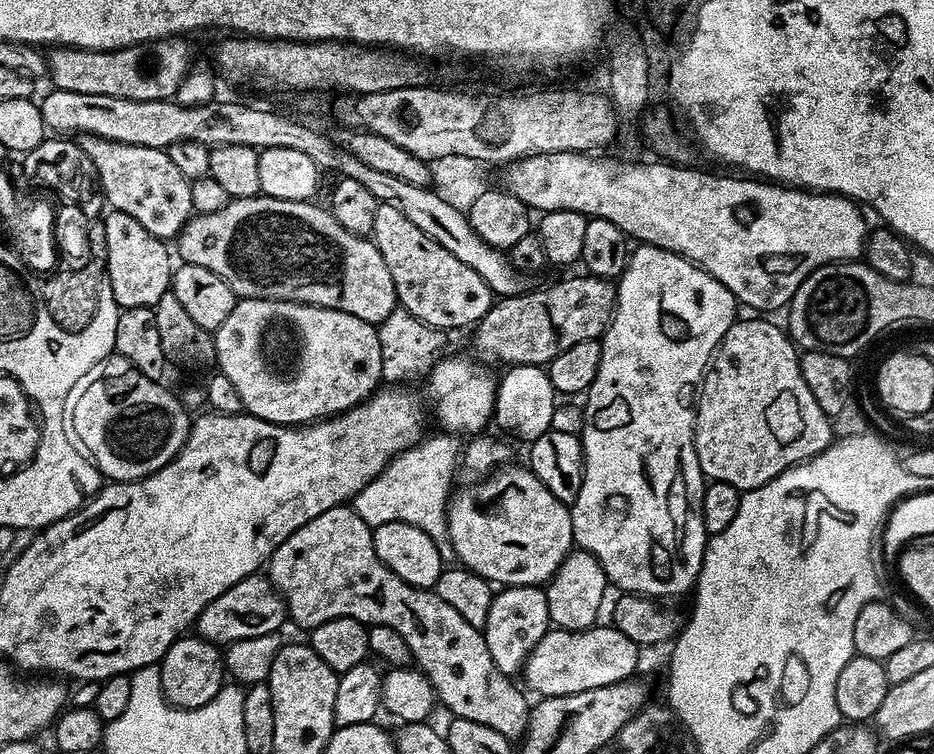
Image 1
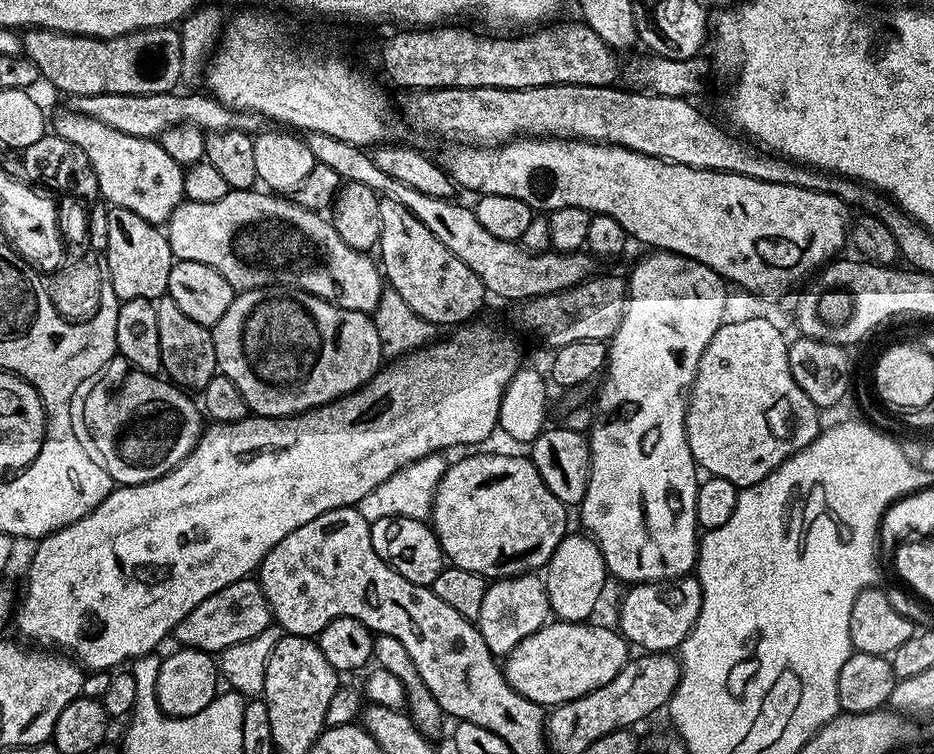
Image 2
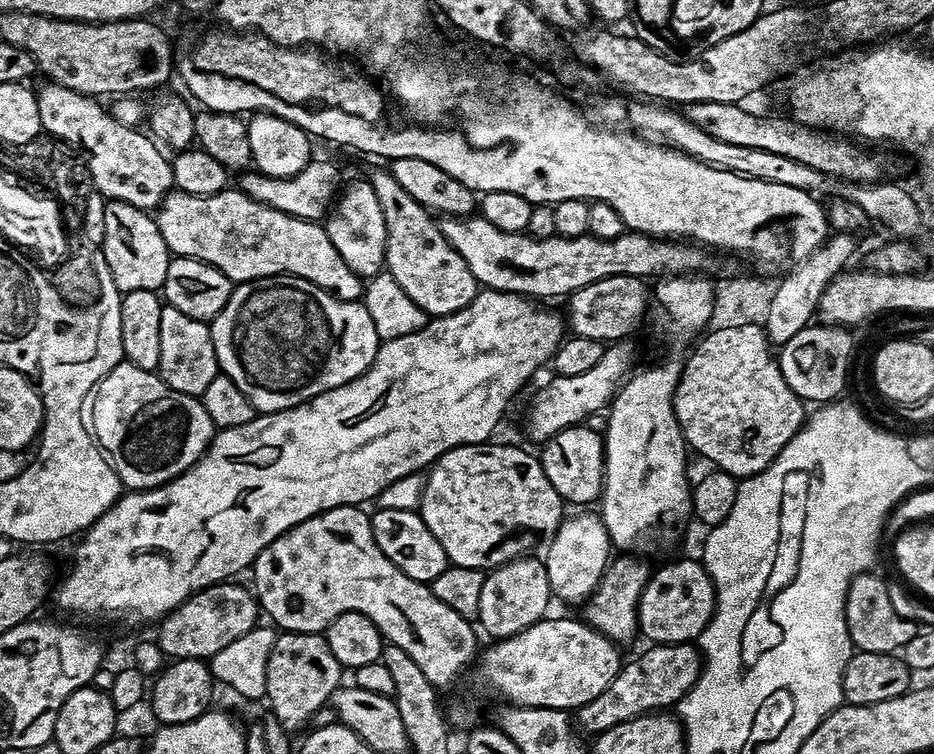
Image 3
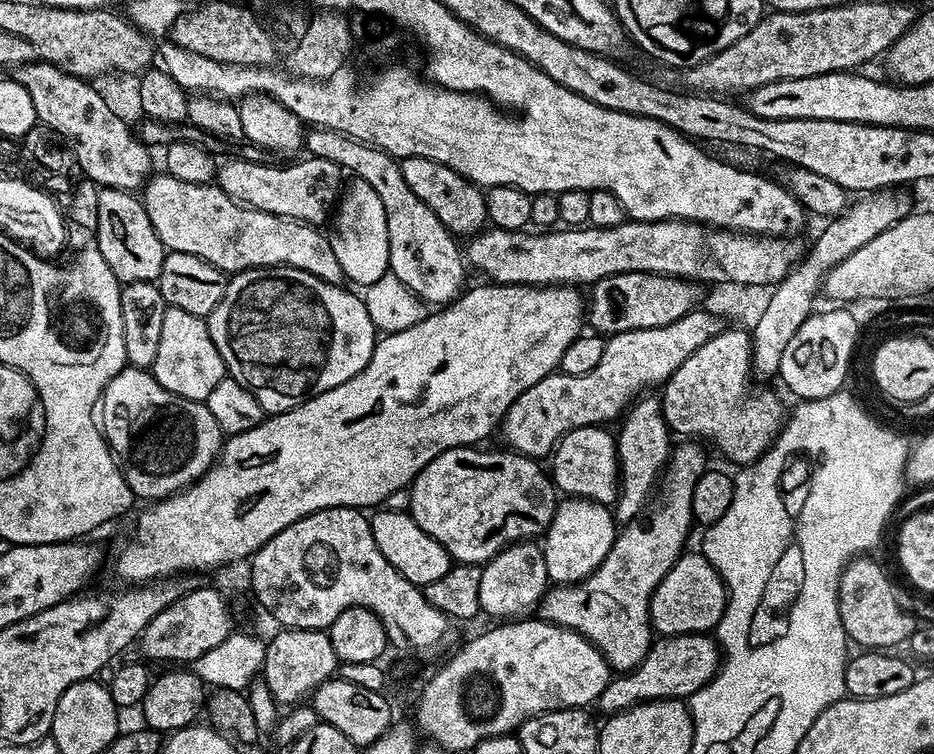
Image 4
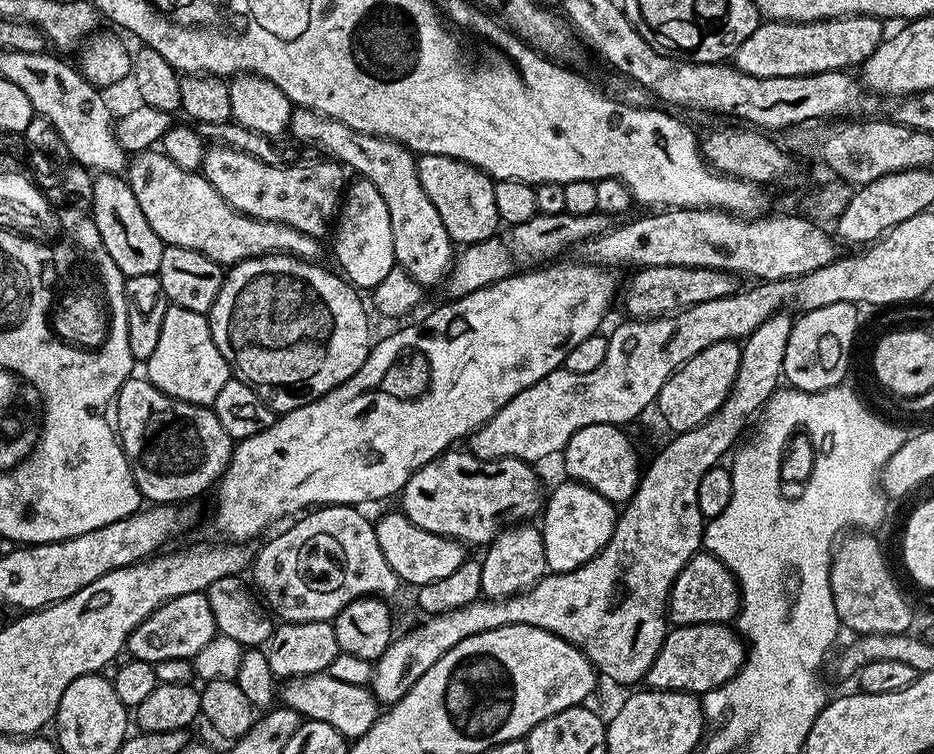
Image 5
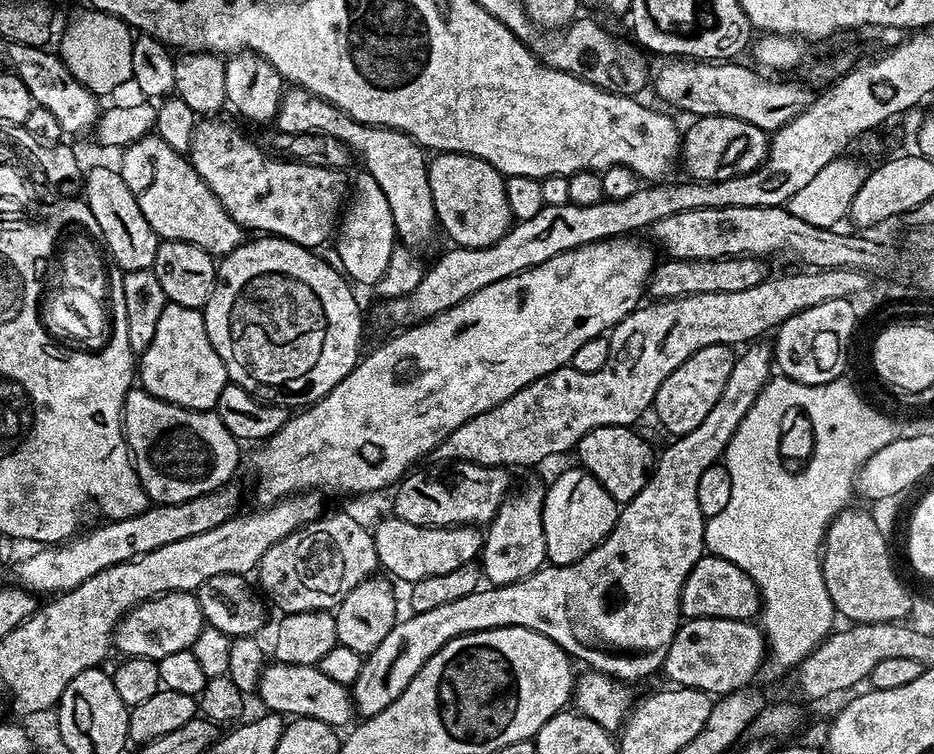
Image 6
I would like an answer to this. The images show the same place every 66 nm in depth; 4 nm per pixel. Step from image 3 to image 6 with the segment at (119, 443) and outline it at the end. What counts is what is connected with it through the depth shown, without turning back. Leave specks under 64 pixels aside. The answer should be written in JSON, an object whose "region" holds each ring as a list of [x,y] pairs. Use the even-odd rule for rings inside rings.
{"region":[[[139,386],[128,389],[122,413],[124,439],[136,465],[136,477],[149,501],[177,504],[223,488],[233,479],[241,445],[222,426],[215,410],[203,412],[155,400]]]}

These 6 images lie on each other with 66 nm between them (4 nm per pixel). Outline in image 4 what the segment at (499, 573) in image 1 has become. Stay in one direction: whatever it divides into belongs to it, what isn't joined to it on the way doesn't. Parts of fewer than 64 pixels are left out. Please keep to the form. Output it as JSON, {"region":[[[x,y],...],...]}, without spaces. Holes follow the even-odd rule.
{"region":[[[484,446],[451,448],[429,462],[407,489],[408,515],[447,550],[453,561],[483,566],[512,544],[543,537],[554,518],[558,489],[552,483],[551,475],[545,469],[543,472],[533,457],[511,450],[503,451],[487,452]]]}

